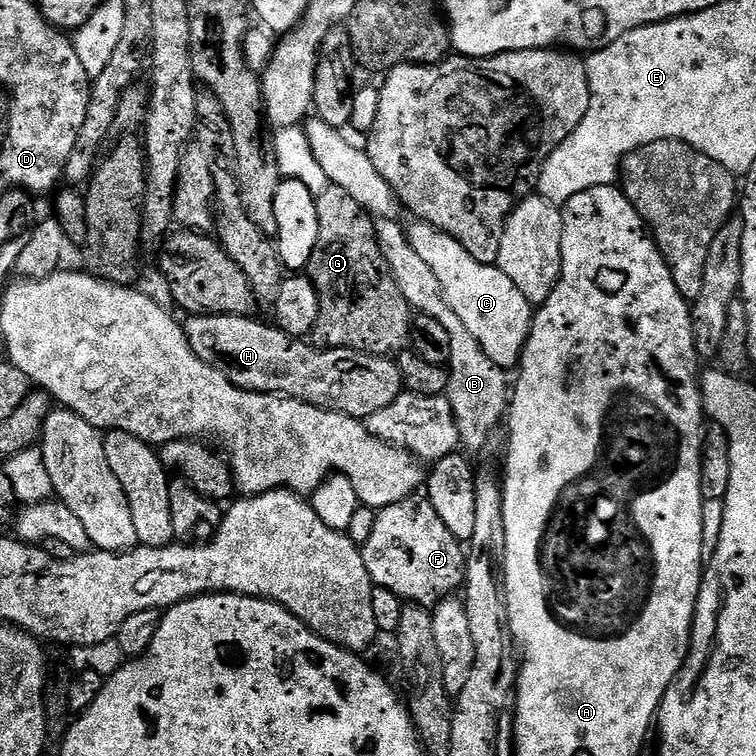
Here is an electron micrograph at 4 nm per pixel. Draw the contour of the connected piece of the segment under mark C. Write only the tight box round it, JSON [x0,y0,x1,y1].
[406,222,534,370]

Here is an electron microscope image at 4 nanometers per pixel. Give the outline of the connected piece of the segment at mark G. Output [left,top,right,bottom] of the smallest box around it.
[306,186,414,356]

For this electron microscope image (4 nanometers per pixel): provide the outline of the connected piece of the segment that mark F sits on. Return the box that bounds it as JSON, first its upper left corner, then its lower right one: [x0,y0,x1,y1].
[362,494,466,610]

